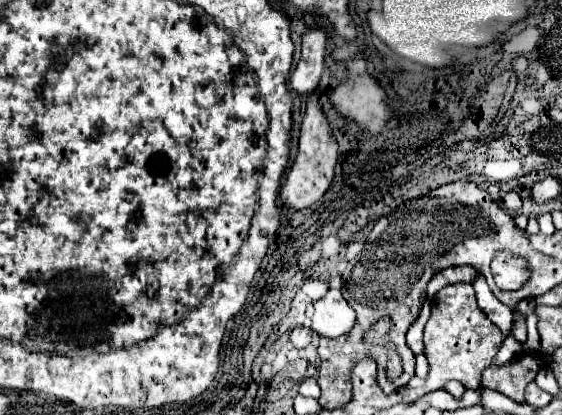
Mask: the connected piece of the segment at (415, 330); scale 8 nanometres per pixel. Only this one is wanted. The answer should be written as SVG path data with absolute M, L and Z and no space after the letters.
M425 301L421 307L421 315L417 317L417 321L407 331L407 345L411 347L411 351L415 355L423 353L423 329L425 329L425 323L429 321L429 309L431 309L431 303Z

